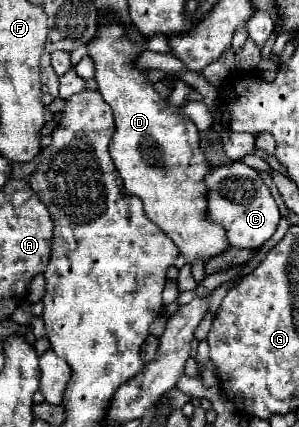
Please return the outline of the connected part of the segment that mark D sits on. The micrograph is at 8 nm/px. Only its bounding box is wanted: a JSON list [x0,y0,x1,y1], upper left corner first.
[88,18,228,264]

